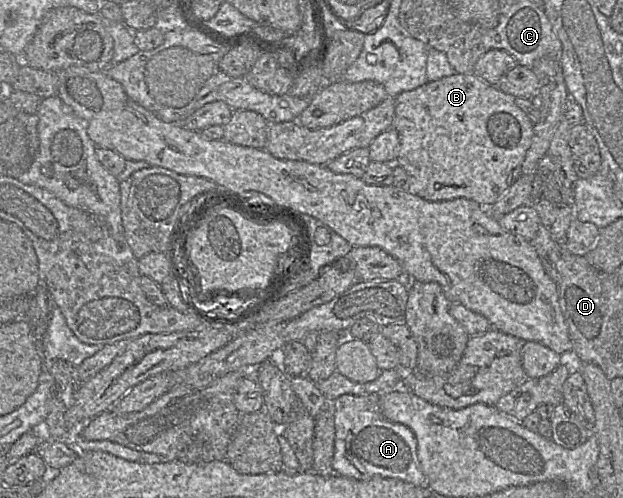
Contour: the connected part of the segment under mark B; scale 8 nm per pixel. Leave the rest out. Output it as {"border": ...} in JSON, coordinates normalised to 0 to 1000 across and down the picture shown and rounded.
{"border":[[[759,147],[730,149],[705,161],[685,165],[668,179],[650,183],[634,195],[634,223],[629,257],[640,275],[640,305],[632,329],[644,333],[655,351],[655,386],[687,404],[716,404],[734,398],[748,398],[783,418],[796,408],[812,384],[836,353],[836,335],[843,311],[852,289],[856,247],[846,231],[828,213],[827,197],[815,191],[798,173],[788,171],[767,157]]]}

